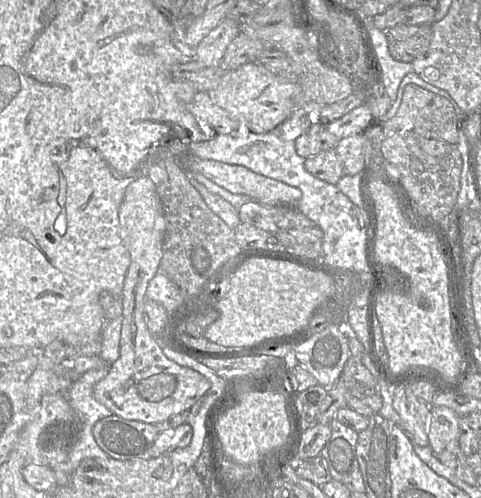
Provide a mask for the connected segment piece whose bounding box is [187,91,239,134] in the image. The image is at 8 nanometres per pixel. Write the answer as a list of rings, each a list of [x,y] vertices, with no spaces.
[[[206,91],[196,93],[187,109],[196,117],[202,130],[213,129],[216,134],[229,134],[239,127],[239,122],[218,106]]]

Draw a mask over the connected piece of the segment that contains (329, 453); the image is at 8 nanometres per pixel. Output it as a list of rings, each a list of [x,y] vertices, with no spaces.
[[[336,419],[330,422],[331,436],[320,452],[326,459],[332,479],[343,482],[359,470],[356,445],[358,432]]]

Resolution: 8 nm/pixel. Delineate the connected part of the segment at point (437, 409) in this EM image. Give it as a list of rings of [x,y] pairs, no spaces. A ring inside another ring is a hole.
[[[431,406],[428,431],[429,446],[435,454],[441,453],[452,441],[459,438],[460,417],[446,406]]]

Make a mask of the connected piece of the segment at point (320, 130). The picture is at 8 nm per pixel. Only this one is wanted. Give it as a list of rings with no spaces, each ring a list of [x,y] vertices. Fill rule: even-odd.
[[[317,123],[296,138],[294,145],[300,157],[308,158],[322,151],[333,150],[339,141],[330,132],[328,123]]]

